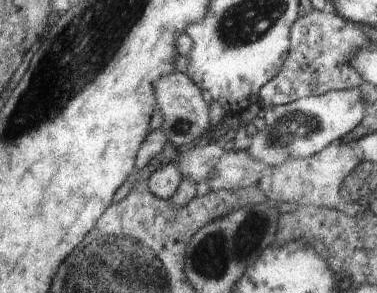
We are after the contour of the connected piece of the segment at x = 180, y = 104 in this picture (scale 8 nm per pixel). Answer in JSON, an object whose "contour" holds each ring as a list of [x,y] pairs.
{"contour":[[[176,72],[160,78],[155,83],[155,95],[164,119],[160,129],[170,143],[178,146],[188,145],[210,127],[210,115],[202,97],[202,90],[186,73]]]}

